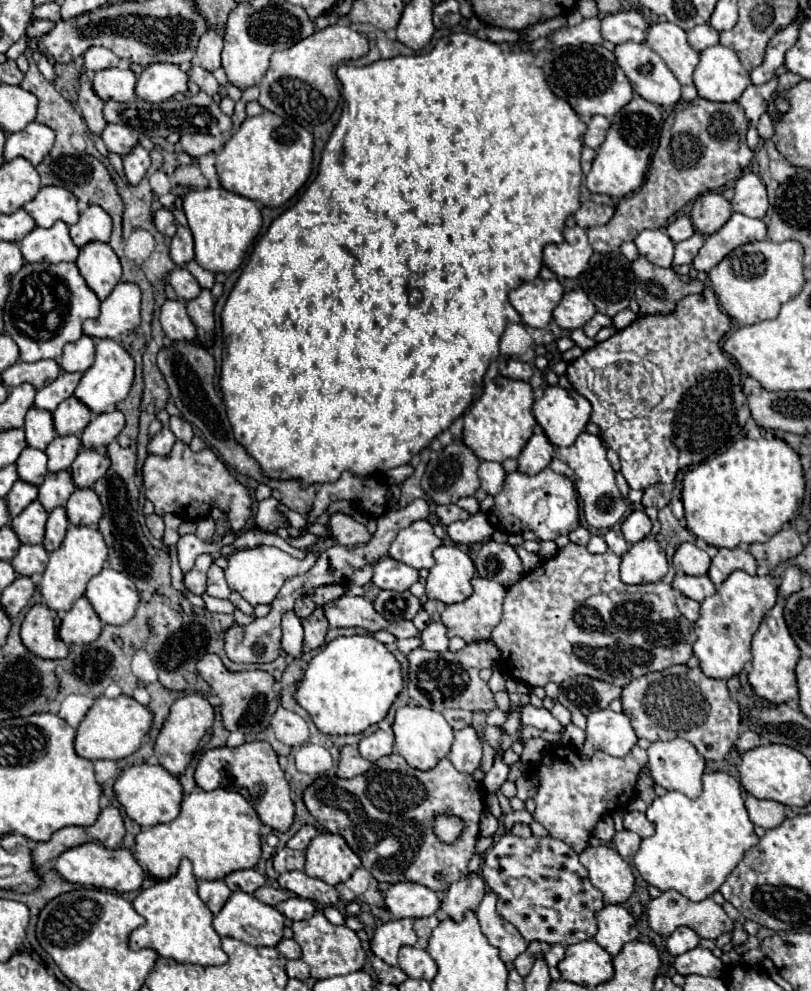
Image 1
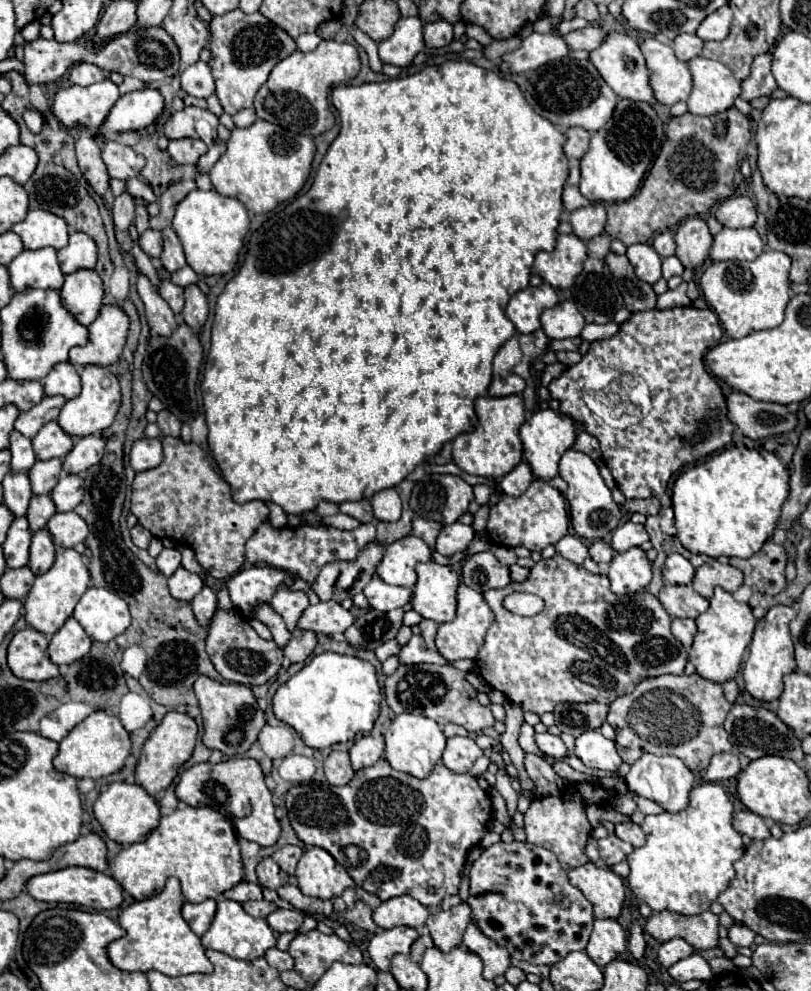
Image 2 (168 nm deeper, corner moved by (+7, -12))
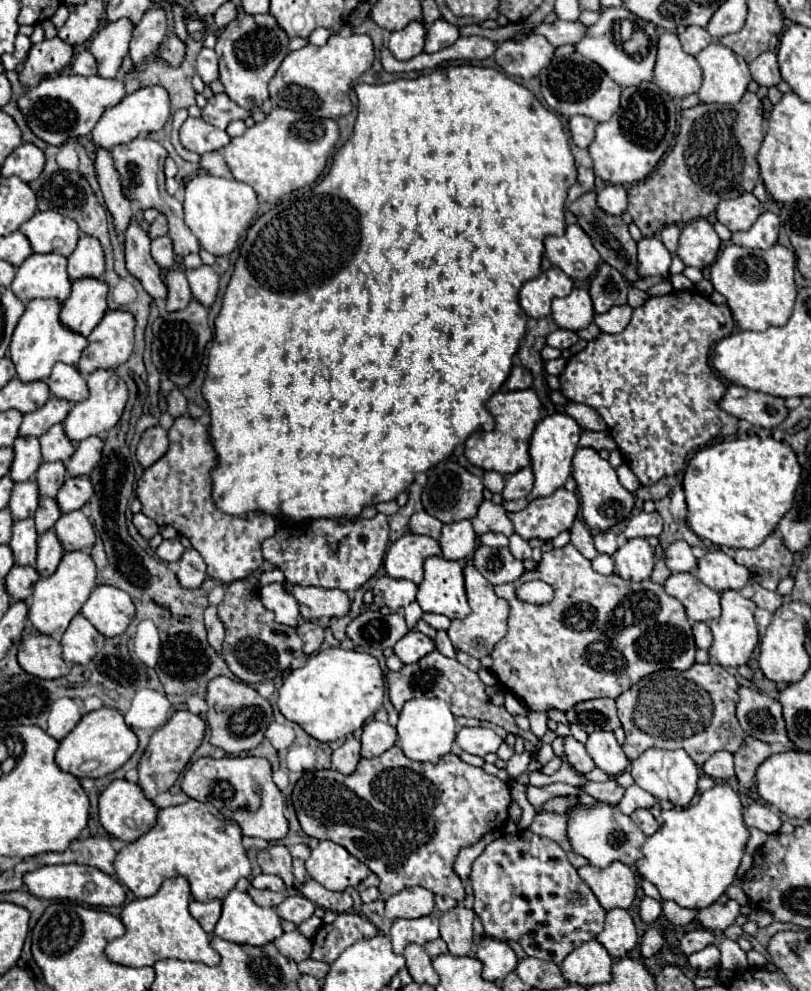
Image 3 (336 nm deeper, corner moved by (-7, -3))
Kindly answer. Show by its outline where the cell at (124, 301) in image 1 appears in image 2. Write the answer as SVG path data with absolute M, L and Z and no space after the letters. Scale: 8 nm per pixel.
M103 306L97 320L89 326L89 342L71 348L69 360L75 366L109 366L119 360L129 330L129 318L119 306Z

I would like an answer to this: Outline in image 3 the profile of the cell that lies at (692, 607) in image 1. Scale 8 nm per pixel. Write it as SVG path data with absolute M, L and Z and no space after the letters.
M693 623L693 635L699 649L709 649L713 643L713 635L707 623Z

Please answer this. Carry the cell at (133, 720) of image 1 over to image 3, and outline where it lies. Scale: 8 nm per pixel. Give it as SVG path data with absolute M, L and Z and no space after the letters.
M101 707L97 711L85 713L77 723L77 727L59 743L55 763L61 771L67 771L77 779L81 777L99 779L123 767L135 751L137 751L137 737L123 721L123 715L117 709Z

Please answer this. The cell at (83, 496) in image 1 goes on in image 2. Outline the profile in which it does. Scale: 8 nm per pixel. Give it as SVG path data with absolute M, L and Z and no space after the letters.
M73 510L71 512L57 512L47 522L47 528L53 536L55 546L59 546L59 548L75 548L89 534L87 522Z

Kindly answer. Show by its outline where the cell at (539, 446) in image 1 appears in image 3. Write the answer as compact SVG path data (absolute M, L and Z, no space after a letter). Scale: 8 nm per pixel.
M529 467L513 473L507 477L505 481L505 489L503 489L503 503L505 501L511 501L511 499L521 499L521 497L527 497L533 489L533 483L535 483L535 477L531 473Z

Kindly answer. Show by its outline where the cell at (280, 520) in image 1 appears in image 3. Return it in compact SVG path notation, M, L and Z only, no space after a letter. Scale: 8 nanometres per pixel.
M377 513L373 519L317 519L299 531L279 527L277 533L263 541L265 561L281 569L285 579L295 585L317 585L325 589L341 589L345 593L361 589L381 567L389 543L387 515Z

